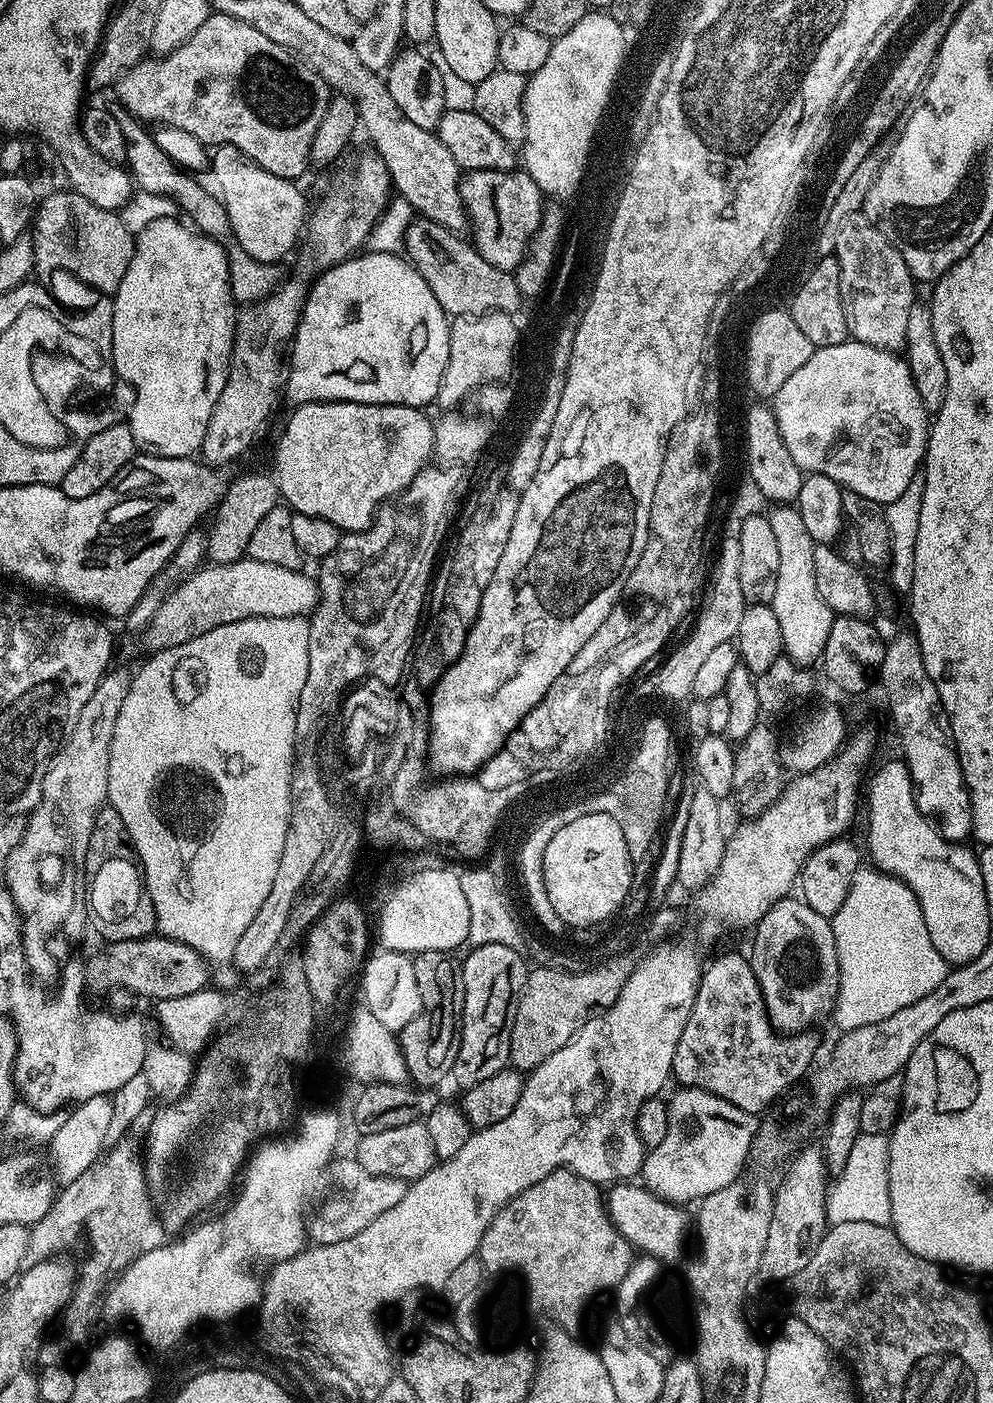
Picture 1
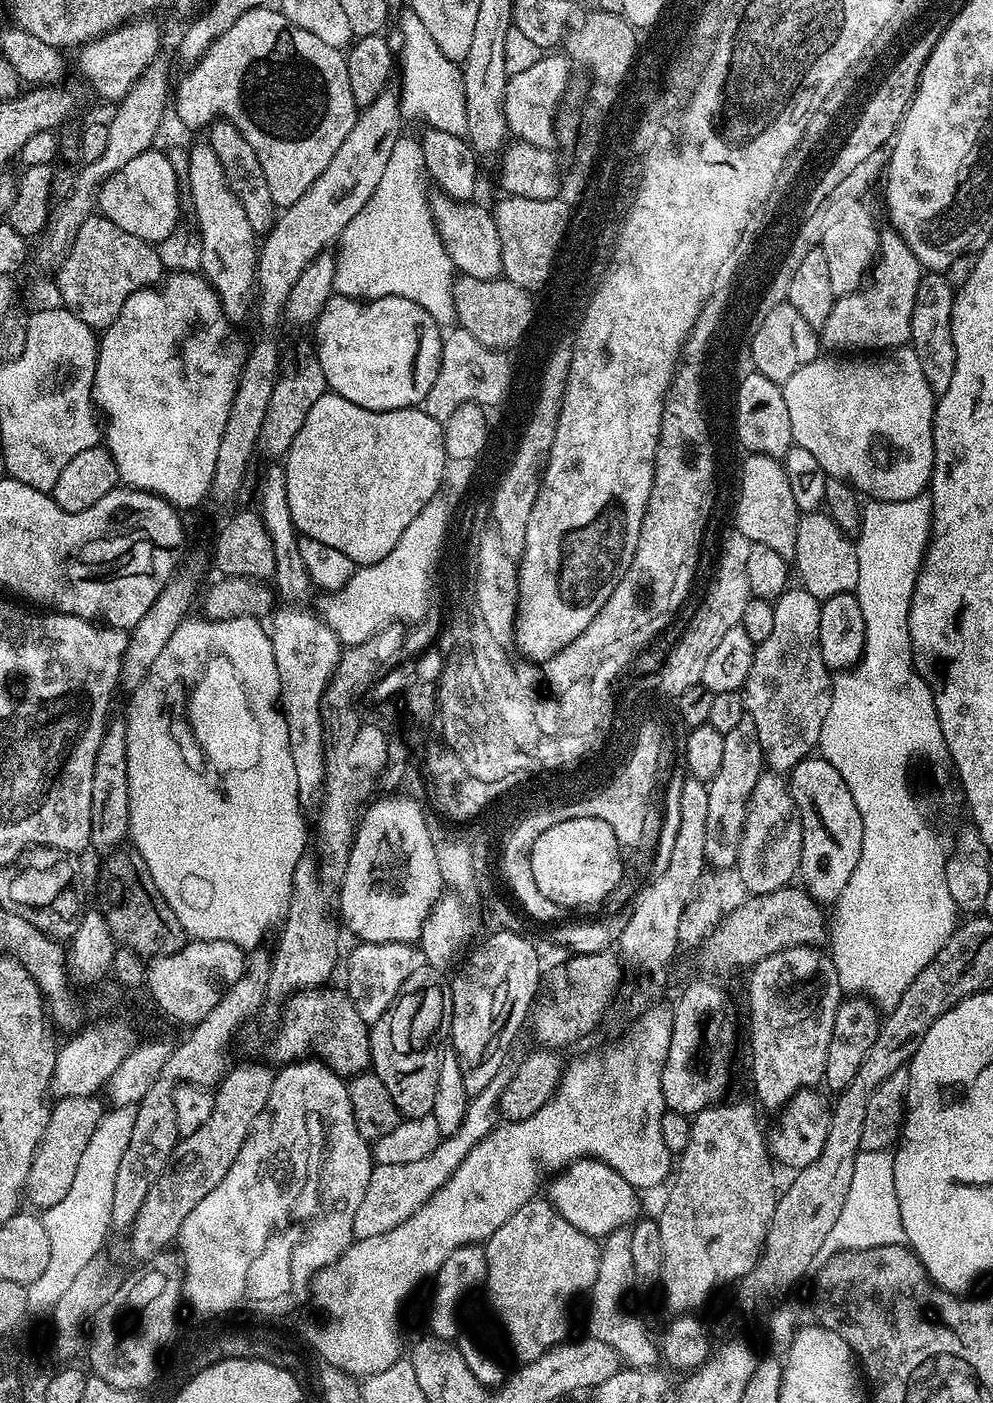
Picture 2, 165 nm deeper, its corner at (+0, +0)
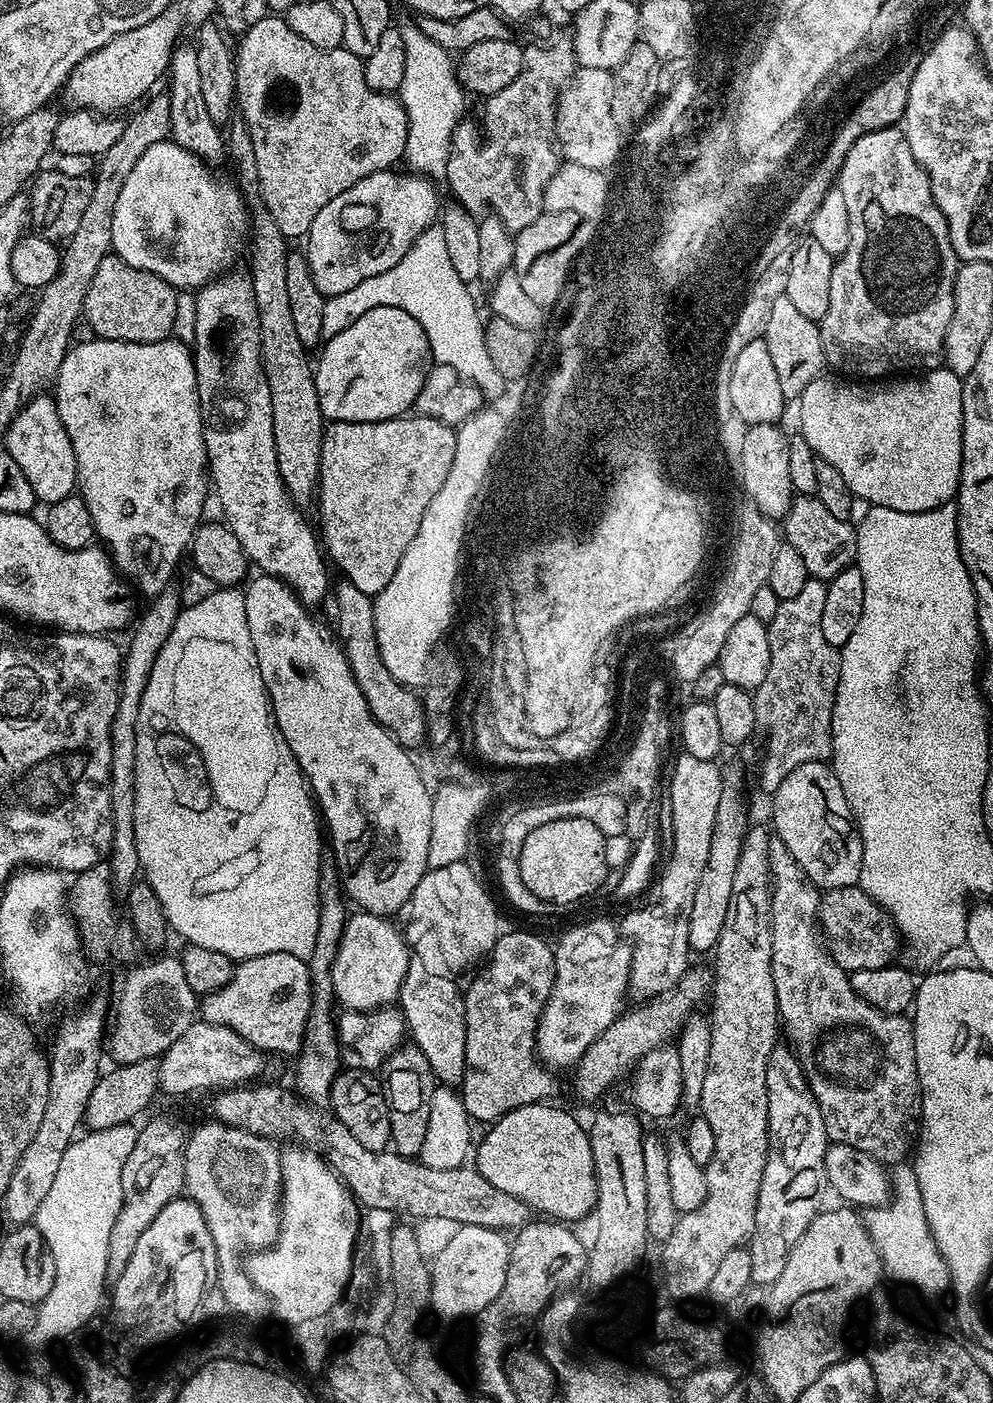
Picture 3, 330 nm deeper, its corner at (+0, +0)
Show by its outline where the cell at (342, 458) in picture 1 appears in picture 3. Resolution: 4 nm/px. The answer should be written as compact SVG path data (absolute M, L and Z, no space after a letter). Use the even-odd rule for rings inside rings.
M405 414L392 420L377 418L343 418L337 424L330 423L323 429L320 441L320 474L318 485L318 505L320 504L320 524L324 527L322 544L332 555L343 575L358 590L375 597L394 578L406 546L414 542L418 526L422 526L422 514L434 499L434 494L442 490L446 474L454 462L456 449L456 428L436 420L433 416Z

